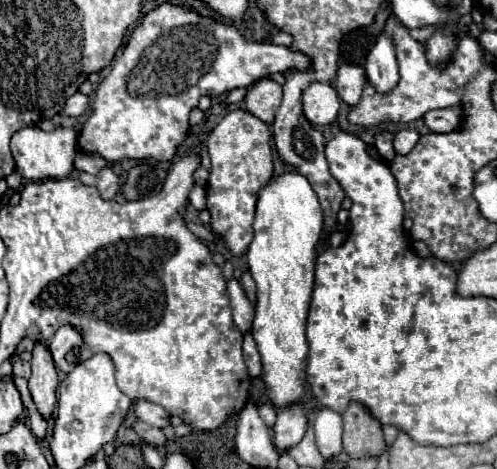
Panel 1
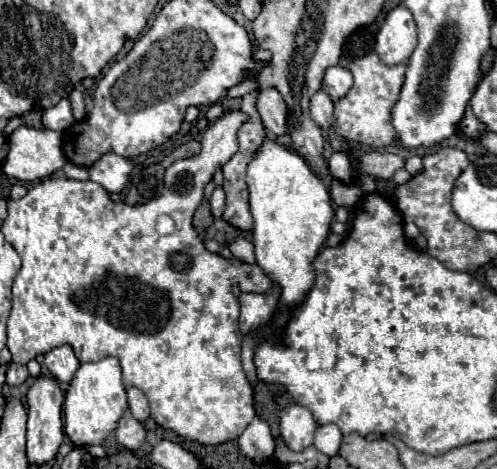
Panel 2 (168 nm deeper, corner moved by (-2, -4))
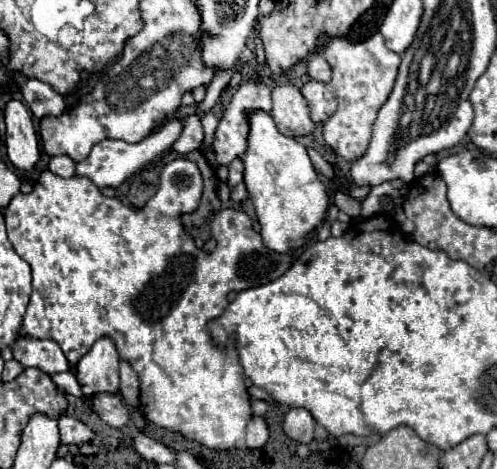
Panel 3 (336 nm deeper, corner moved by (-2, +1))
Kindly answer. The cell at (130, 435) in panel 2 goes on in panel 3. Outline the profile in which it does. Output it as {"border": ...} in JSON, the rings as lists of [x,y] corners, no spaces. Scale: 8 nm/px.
{"border":[[[95,395],[93,409],[107,425],[111,425],[113,429],[119,429],[119,431],[123,431],[131,421],[129,409],[125,407],[123,399],[117,395]]]}

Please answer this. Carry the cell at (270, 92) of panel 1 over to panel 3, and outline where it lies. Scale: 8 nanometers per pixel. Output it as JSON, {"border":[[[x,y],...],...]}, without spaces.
{"border":[[[279,85],[271,91],[273,109],[271,117],[279,133],[287,137],[301,137],[313,131],[313,121],[309,117],[307,101],[295,85]]]}

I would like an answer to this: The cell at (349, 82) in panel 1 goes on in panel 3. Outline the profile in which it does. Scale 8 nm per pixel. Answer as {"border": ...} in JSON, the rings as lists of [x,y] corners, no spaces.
{"border":[[[321,53],[313,55],[309,61],[307,61],[307,67],[309,67],[309,75],[317,81],[323,81],[323,83],[329,83],[331,81],[331,75],[333,75],[333,69],[331,65],[325,61],[325,57]]]}

